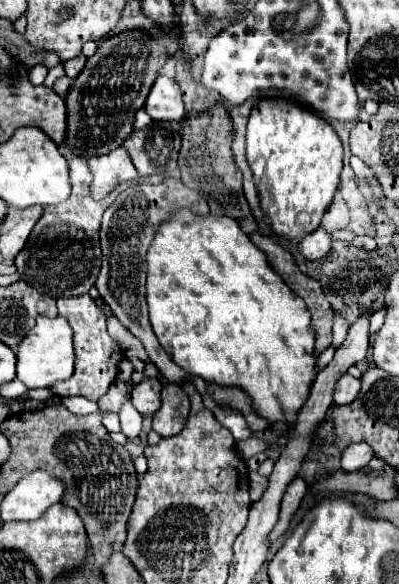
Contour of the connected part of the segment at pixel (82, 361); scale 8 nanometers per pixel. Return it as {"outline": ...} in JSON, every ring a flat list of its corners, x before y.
{"outline":[[89,294,73,296,73,298,59,298,57,300,59,314,65,316,73,328,73,342,75,342,75,372,67,382,55,382,51,392,55,396,85,396,89,400,99,400,109,386,117,378,117,364,123,358,119,344,107,334,107,322,103,310,93,302]]}

